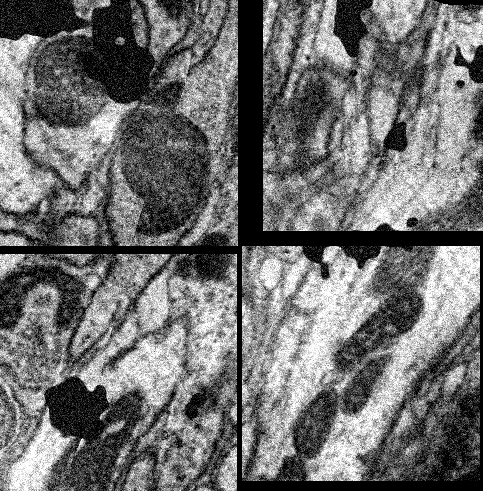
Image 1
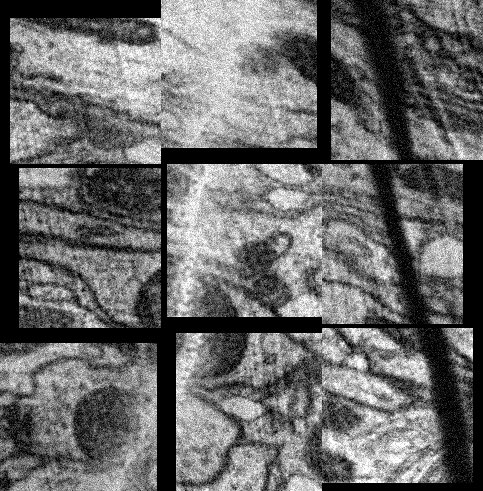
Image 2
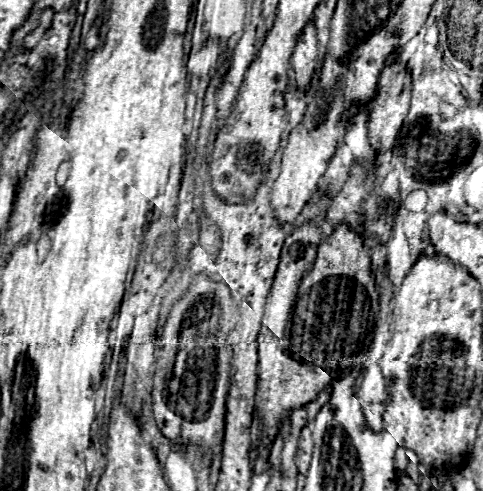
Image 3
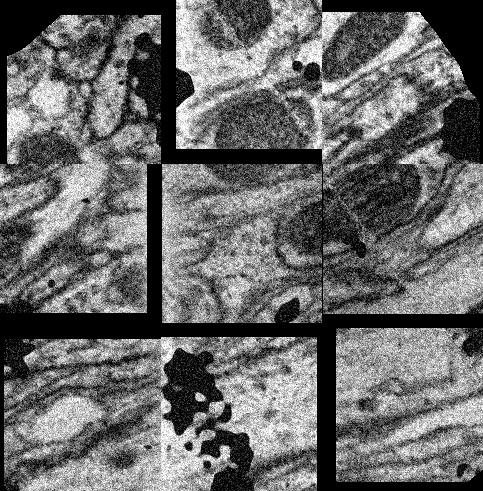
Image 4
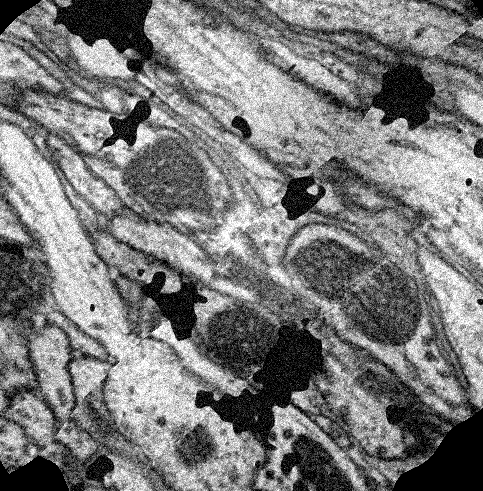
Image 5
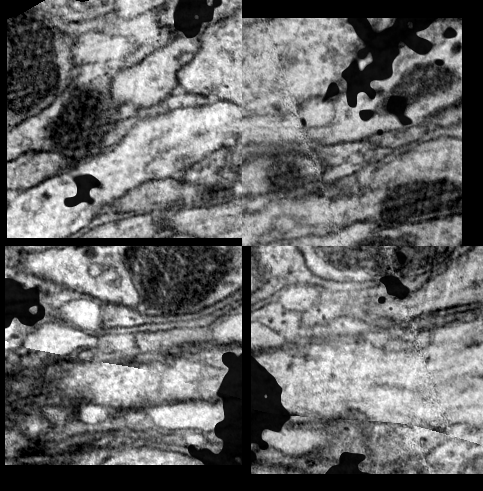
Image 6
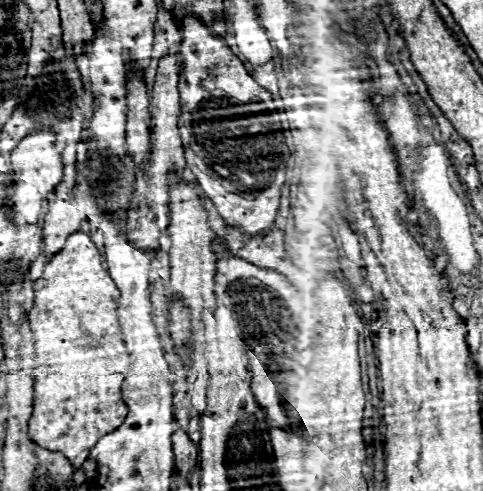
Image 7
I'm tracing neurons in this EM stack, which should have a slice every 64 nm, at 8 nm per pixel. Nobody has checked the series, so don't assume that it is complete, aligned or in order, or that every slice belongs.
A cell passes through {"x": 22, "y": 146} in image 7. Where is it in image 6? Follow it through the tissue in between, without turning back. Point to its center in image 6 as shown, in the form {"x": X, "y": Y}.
{"x": 145, "y": 85}

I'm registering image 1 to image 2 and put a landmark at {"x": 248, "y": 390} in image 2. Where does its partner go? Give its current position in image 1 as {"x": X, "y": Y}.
{"x": 111, "y": 202}

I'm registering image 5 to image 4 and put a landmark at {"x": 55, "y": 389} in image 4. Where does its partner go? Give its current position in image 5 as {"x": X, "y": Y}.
{"x": 72, "y": 78}

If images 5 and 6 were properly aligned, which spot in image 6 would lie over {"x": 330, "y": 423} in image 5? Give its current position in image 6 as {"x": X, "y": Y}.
{"x": 398, "y": 140}

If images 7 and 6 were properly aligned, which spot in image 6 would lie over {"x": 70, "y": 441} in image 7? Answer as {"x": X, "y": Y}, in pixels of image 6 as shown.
{"x": 341, "y": 36}

